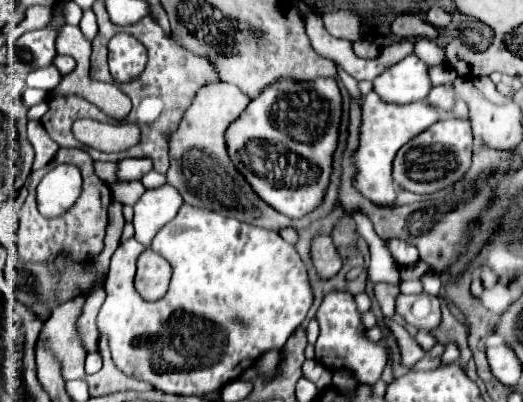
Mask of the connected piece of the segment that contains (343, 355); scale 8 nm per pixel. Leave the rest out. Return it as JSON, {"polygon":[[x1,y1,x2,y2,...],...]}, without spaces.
{"polygon":[[332,290,324,296,316,318,320,322,320,336,316,340,316,360,328,370,350,370,358,382,374,384,380,380,388,364,388,350,378,342,368,340,366,328,362,324,362,314,356,308,354,296,350,292]]}

